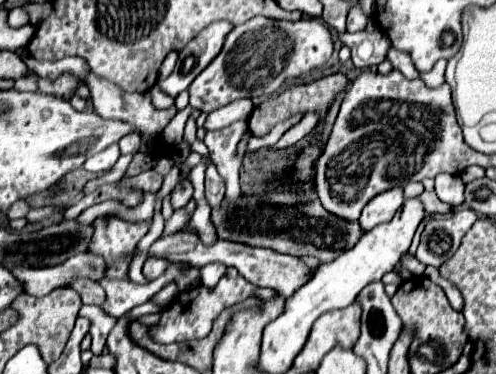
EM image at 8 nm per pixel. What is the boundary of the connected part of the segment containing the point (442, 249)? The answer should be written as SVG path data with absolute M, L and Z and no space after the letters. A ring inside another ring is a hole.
M468 207L456 209L450 217L430 221L422 231L416 259L424 265L440 267L446 259L450 259L456 253L462 237L474 221L476 213L472 213Z

